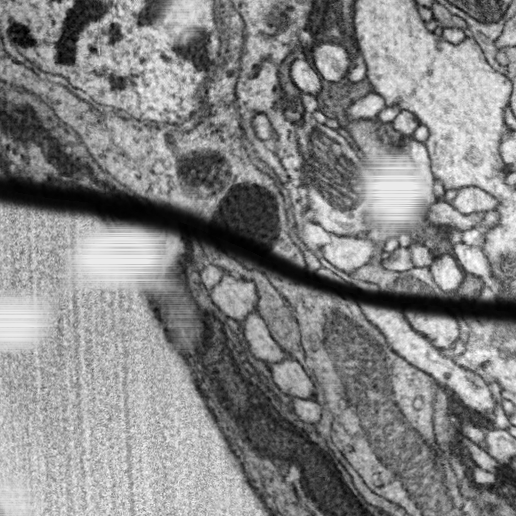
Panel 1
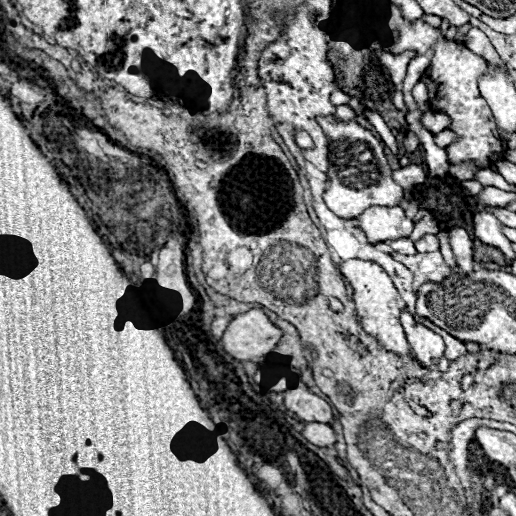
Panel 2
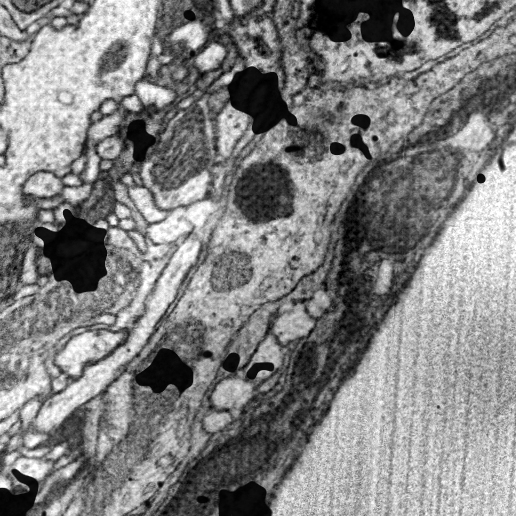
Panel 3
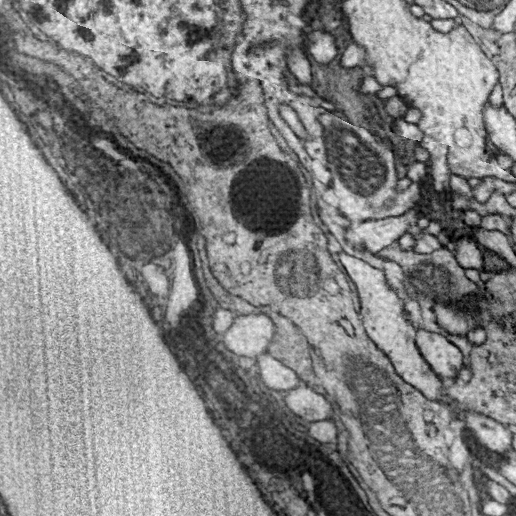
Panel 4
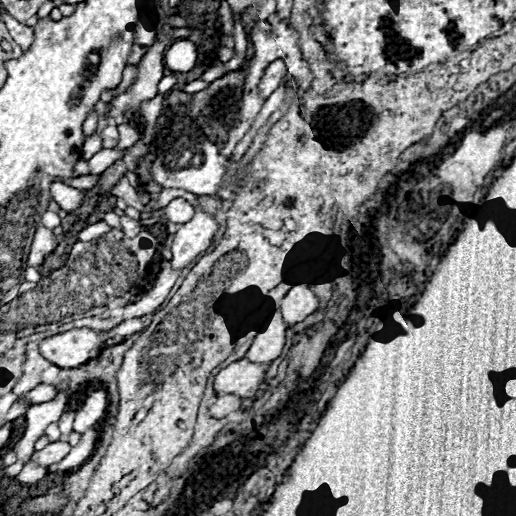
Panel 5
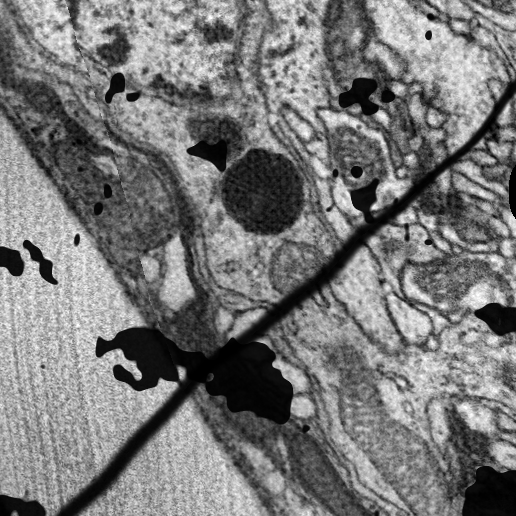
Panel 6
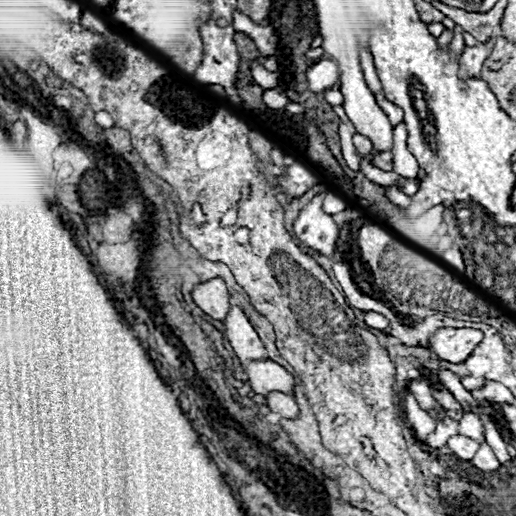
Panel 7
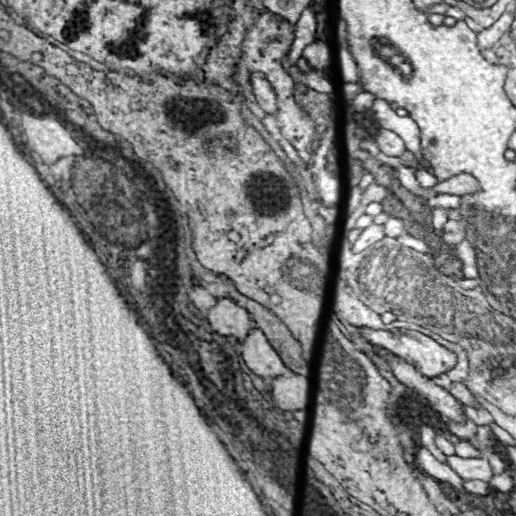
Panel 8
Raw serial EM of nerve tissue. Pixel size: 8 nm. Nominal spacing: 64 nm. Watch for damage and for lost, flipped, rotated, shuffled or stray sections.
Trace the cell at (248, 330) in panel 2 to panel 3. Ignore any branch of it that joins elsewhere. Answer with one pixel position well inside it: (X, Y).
(296, 325)

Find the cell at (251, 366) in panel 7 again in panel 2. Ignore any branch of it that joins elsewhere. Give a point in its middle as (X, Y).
(304, 404)

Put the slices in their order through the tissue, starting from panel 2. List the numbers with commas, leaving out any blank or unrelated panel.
2, 6, 4, 1, 3, 8, 5, 7

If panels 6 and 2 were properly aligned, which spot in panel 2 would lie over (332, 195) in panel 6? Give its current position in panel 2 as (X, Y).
(322, 195)

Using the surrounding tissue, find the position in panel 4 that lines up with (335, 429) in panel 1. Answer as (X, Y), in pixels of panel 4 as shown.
(346, 446)

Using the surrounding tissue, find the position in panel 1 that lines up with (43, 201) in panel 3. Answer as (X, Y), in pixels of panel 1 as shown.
(469, 219)

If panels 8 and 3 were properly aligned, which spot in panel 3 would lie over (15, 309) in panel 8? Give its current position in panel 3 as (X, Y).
(509, 309)

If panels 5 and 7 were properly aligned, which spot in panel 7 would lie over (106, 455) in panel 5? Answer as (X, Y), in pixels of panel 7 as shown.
(413, 450)

